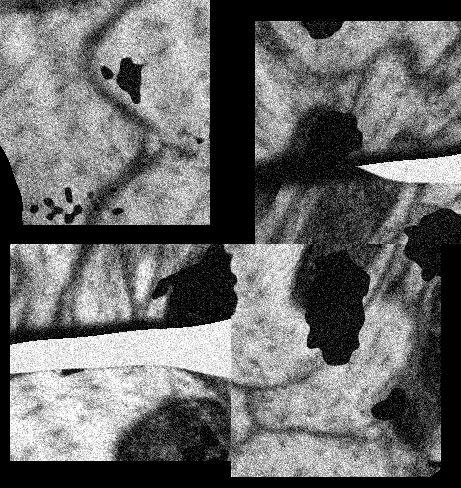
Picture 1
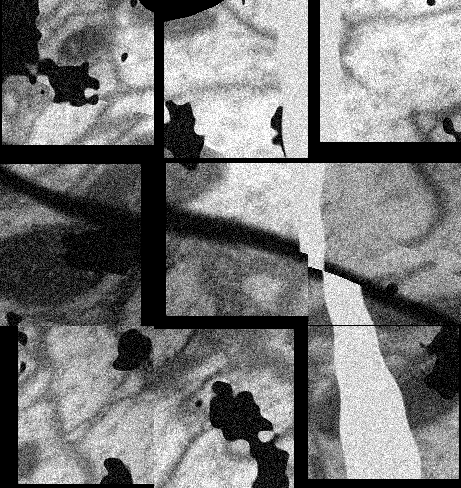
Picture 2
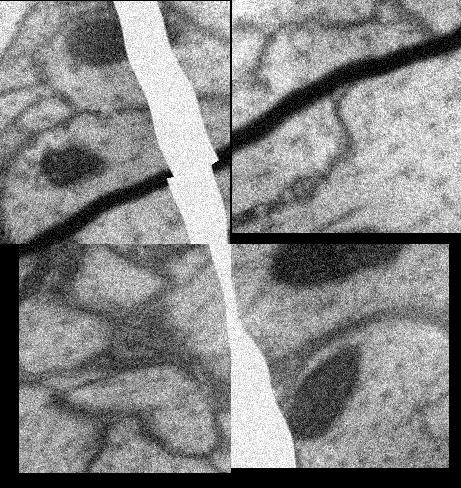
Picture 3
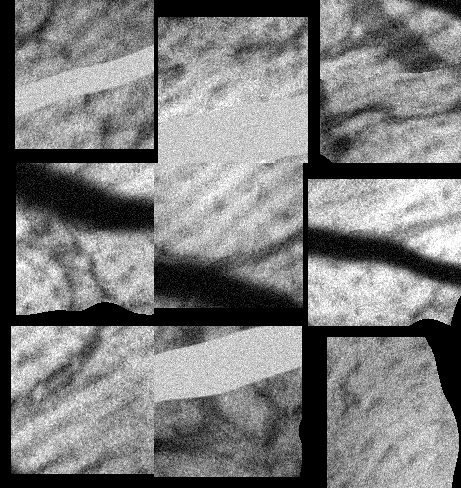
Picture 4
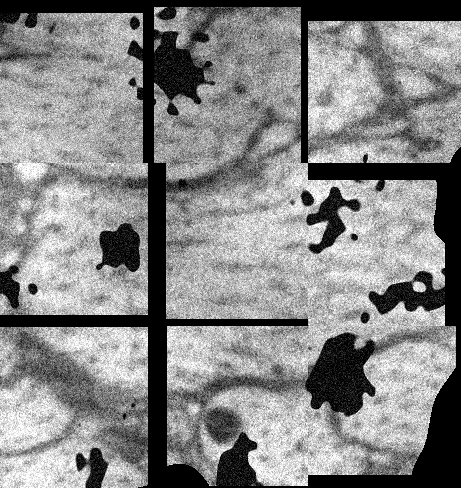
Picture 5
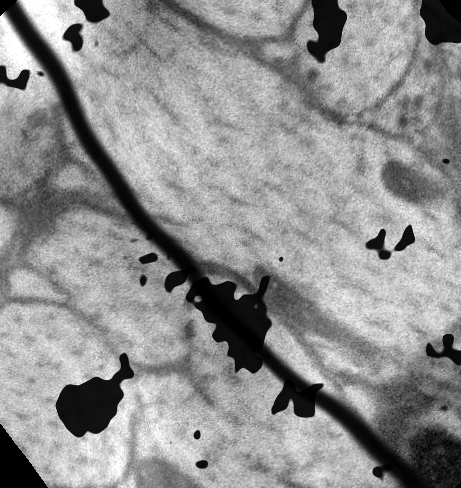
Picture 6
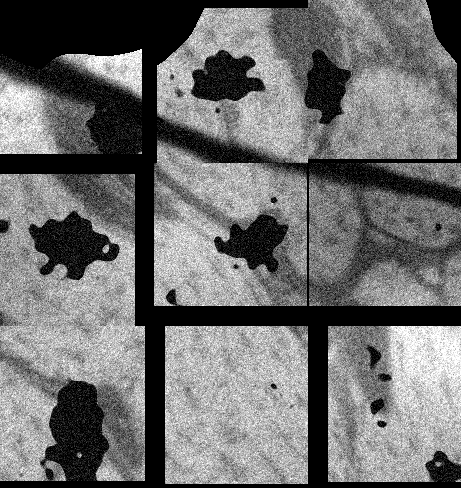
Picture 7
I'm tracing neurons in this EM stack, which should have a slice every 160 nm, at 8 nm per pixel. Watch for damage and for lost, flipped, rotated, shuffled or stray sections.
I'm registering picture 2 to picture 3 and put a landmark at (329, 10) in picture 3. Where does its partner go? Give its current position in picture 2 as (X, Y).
(385, 12)

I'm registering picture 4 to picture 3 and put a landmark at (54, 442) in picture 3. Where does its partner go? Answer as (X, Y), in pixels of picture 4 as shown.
(353, 101)

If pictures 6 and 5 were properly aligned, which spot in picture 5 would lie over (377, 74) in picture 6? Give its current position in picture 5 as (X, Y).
(220, 434)

